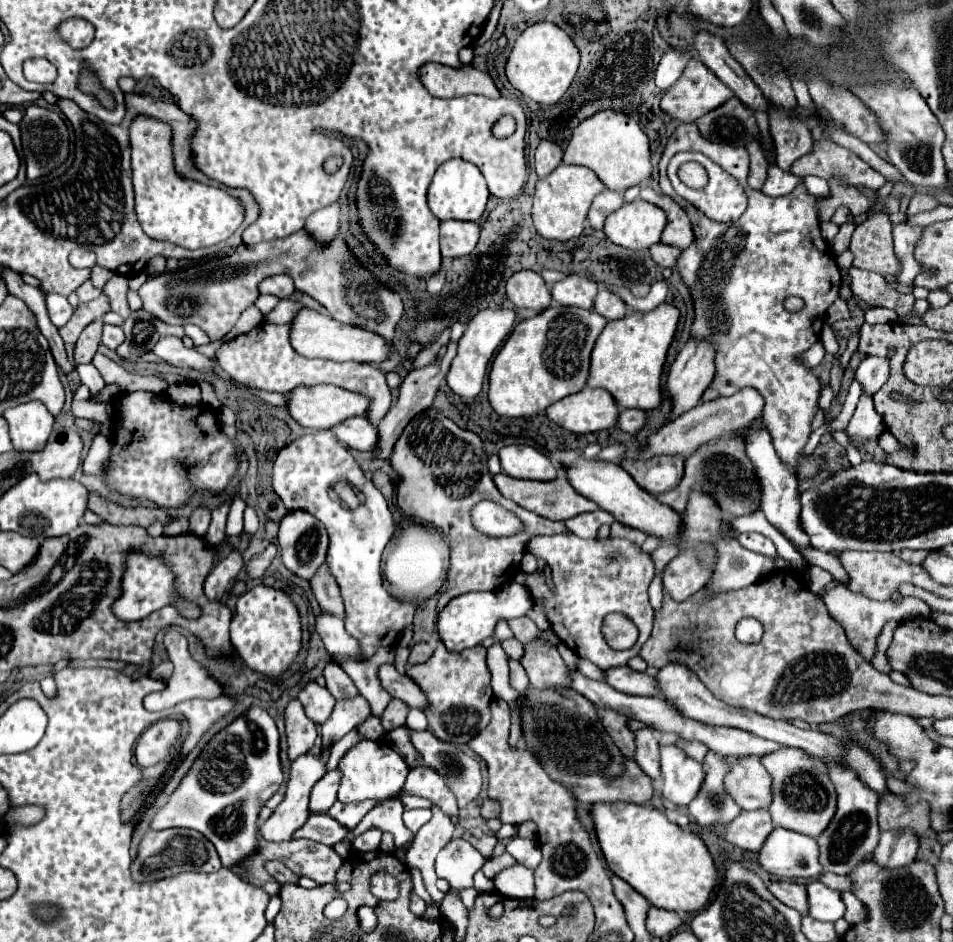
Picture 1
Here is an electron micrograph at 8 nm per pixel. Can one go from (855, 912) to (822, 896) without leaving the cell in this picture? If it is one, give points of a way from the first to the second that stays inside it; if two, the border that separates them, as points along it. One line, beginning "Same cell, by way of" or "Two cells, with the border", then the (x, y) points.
Two cells, with the border (840, 892), (840, 897), (842, 898), (842, 901), (845, 905), (845, 913), (843, 918)

